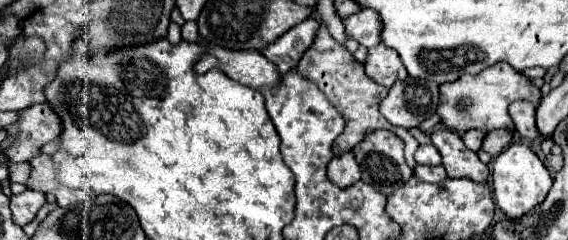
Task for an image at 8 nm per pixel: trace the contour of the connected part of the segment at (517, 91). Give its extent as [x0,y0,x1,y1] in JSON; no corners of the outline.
[437,62,541,134]

